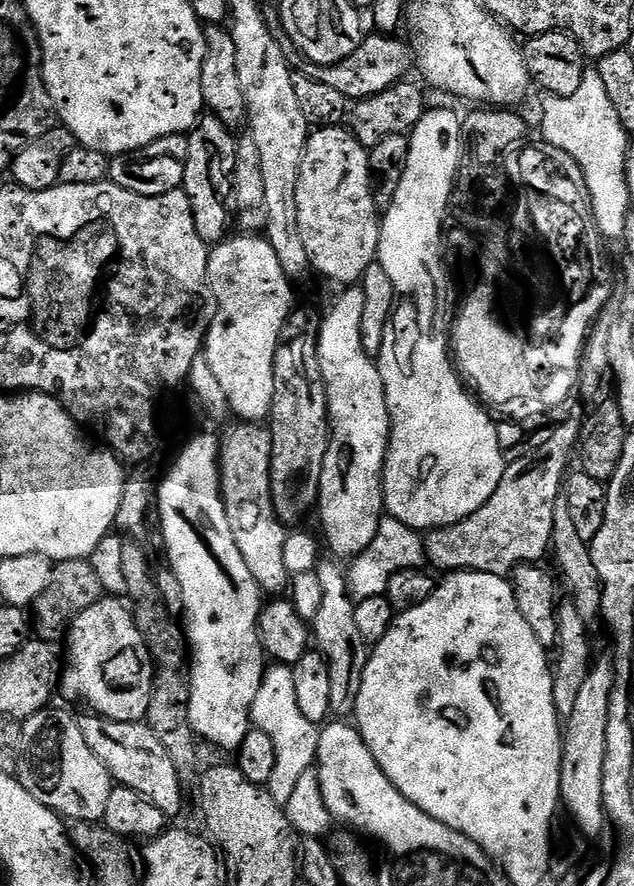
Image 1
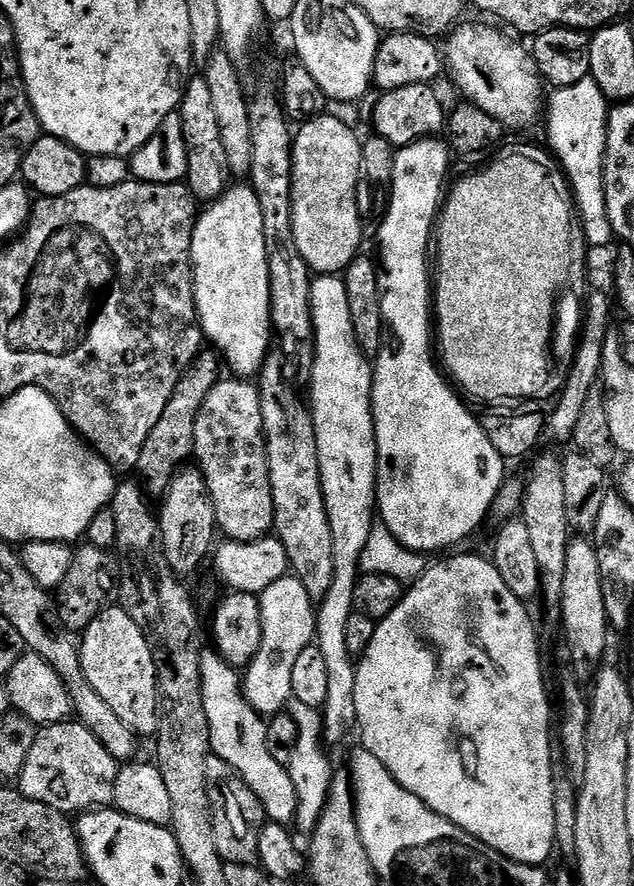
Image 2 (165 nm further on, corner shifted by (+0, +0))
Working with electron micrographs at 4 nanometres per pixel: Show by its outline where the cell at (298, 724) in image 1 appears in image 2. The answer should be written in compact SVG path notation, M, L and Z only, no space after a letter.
M292 700L286 708L287 715L291 716L298 728L298 746L294 746L294 758L286 765L288 774L294 784L296 808L293 827L297 835L310 836L317 826L317 820L325 808L330 782L334 769L328 762L326 745L324 742L324 717L321 709L311 708L303 702Z

